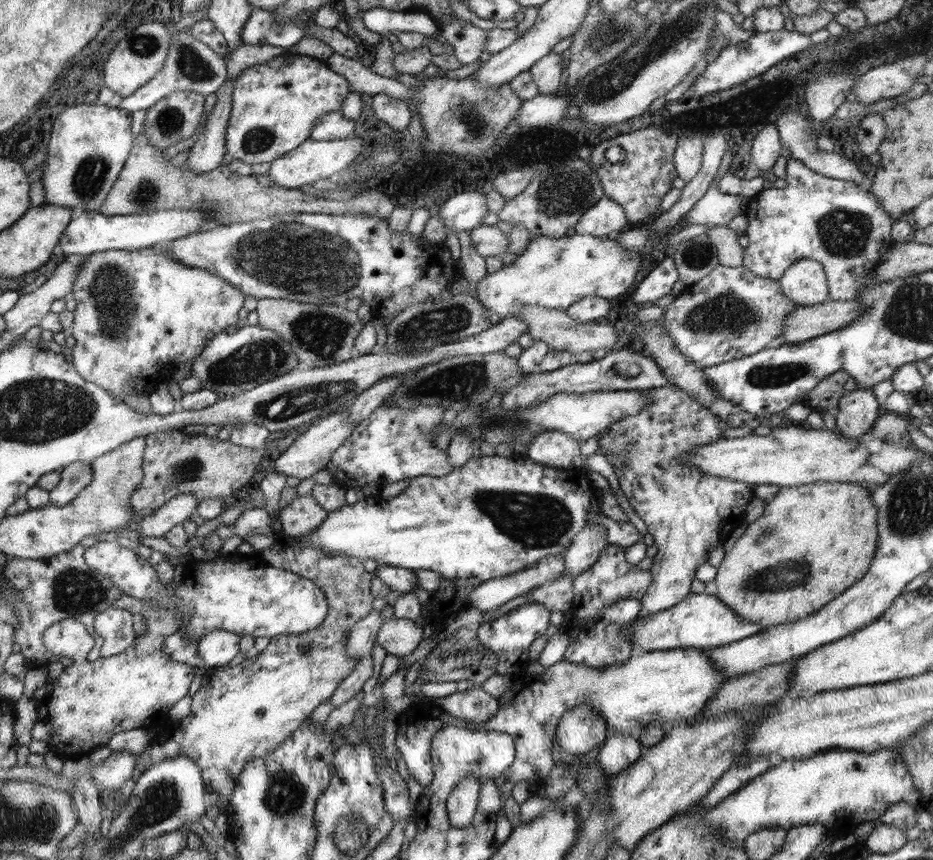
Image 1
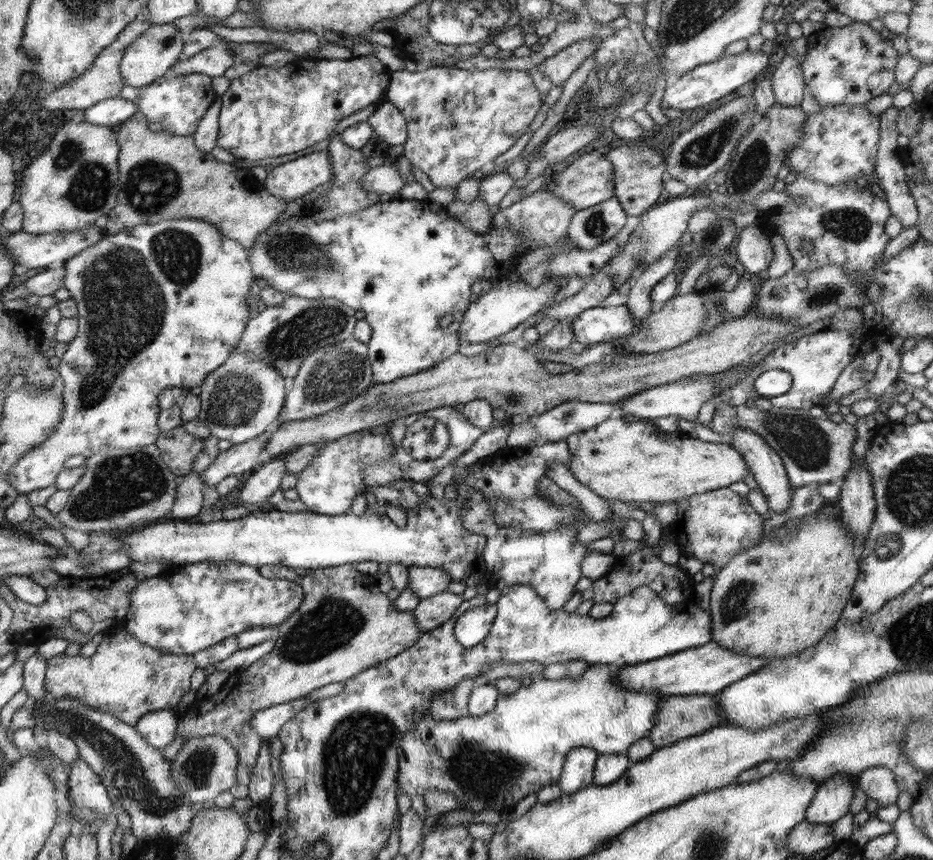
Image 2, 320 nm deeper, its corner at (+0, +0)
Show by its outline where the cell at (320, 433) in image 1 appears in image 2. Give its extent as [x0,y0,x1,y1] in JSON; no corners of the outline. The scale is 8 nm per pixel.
[240,456,287,509]

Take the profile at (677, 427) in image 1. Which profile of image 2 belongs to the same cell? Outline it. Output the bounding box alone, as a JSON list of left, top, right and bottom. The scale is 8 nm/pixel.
[670,487,765,570]

